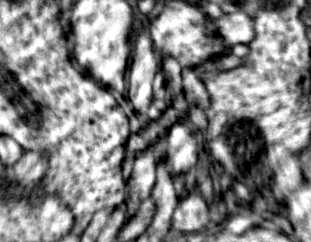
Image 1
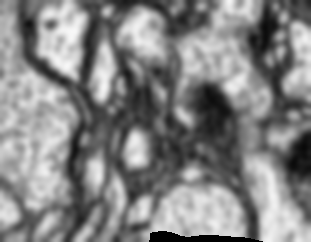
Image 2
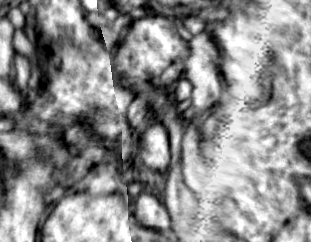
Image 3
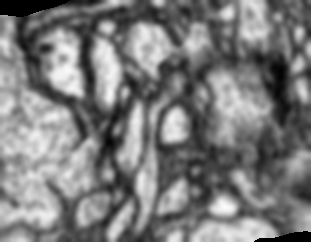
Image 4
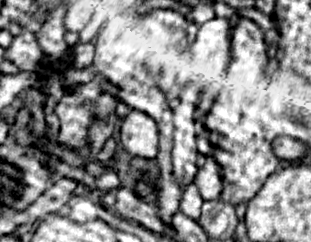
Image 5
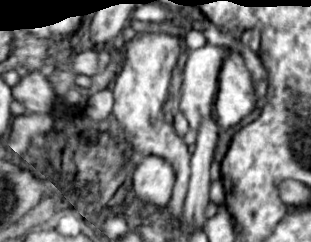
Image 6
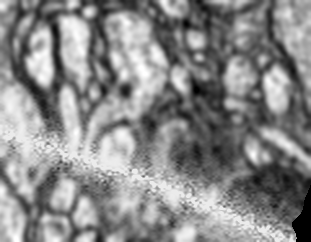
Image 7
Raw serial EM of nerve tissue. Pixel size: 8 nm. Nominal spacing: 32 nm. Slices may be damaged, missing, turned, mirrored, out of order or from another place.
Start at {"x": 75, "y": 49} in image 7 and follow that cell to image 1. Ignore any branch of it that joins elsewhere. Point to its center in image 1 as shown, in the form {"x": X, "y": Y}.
{"x": 140, "y": 84}

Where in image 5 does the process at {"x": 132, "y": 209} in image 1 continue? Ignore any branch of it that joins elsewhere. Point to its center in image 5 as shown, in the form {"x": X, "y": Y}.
{"x": 184, "y": 153}

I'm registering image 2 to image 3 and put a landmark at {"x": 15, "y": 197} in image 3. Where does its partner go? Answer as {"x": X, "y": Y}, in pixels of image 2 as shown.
{"x": 277, "y": 187}

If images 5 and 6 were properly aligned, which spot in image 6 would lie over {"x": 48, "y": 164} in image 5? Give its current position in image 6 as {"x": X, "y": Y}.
{"x": 36, "y": 179}

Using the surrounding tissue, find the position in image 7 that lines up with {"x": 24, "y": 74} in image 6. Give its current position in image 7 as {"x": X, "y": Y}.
{"x": 249, "y": 57}

